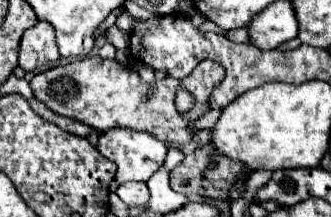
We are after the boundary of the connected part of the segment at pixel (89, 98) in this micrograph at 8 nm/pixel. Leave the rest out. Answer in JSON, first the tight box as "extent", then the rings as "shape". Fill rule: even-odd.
{"extent":[31,57,225,145],"shape":[[[85,57],[81,61],[73,61],[63,67],[53,67],[45,73],[35,75],[31,81],[31,89],[33,95],[57,115],[73,117],[79,123],[85,123],[99,133],[115,127],[127,127],[135,131],[147,131],[167,145],[185,145],[193,139],[193,131],[189,131],[187,127],[205,111],[209,111],[207,99],[213,87],[217,87],[219,81],[223,81],[223,75],[225,71],[223,67],[219,67],[219,63],[203,61],[191,71],[191,75],[187,75],[181,81],[173,77],[155,81],[153,97],[145,99],[149,85],[133,69],[111,59]],[[179,87],[191,91],[193,95],[195,105],[189,109],[189,113],[179,113],[175,107],[175,97]]]}

